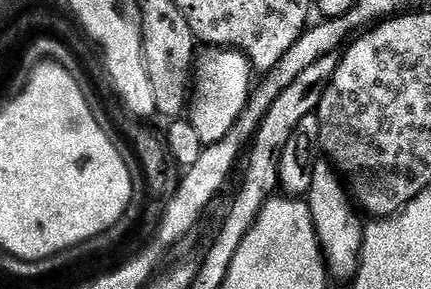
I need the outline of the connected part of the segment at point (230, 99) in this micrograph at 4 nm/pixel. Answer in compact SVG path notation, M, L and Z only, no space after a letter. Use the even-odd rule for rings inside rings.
M208 46L193 63L193 87L204 96L189 95L188 119L205 145L222 140L233 128L247 103L254 84L254 73L248 59L235 48ZM253 79L253 80L252 80Z

